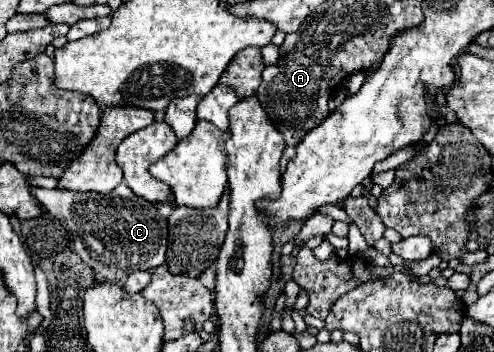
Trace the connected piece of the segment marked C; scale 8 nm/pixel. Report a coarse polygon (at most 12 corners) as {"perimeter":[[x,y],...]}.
{"perimeter":[[119,184],[107,196],[31,186],[73,220],[81,260],[123,284],[165,262],[167,220]]}

